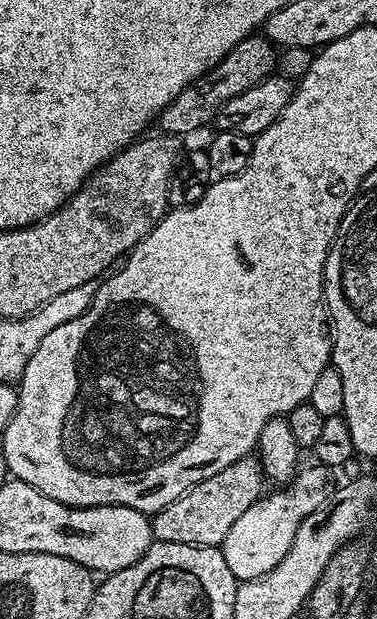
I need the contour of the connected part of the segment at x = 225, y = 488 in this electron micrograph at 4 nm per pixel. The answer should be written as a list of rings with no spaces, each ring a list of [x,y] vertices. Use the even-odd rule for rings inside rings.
[[[258,456],[242,457],[237,463],[225,467],[225,471],[217,471],[209,479],[197,483],[188,493],[181,495],[169,507],[154,514],[151,531],[156,541],[165,543],[189,543],[190,545],[222,546],[225,535],[229,535],[229,527],[253,507],[253,503],[264,496],[265,478],[263,466]]]

